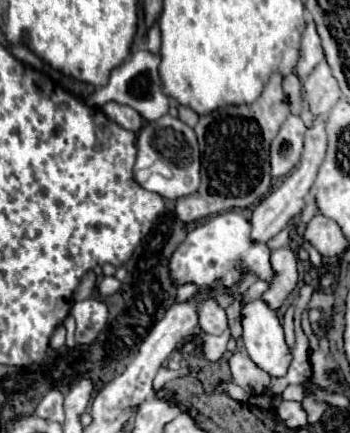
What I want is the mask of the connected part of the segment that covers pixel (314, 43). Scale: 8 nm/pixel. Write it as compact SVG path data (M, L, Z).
M308 20L306 30L304 30L304 38L302 38L302 46L300 46L300 60L296 66L296 76L300 80L308 78L308 74L324 60L324 52L322 52L322 44L320 44L320 36L316 34L316 26L312 20Z

